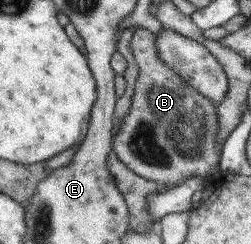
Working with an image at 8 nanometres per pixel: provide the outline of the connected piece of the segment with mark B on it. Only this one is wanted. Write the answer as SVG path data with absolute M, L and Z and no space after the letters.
M145 28L138 29L132 39L132 50L135 54L137 63L139 64L139 77L136 83L135 95L131 104L129 113L125 116L120 130L114 135L114 153L125 164L128 165L135 173L141 177L147 178L153 182L163 184L165 187L175 187L183 185L187 180L194 179L195 176L203 176L210 178L214 173L215 168L220 167L220 159L222 158L222 150L218 149L218 106L211 101L207 96L201 94L198 89L190 86L182 77L173 70L162 58L159 57L158 39L151 30Z

